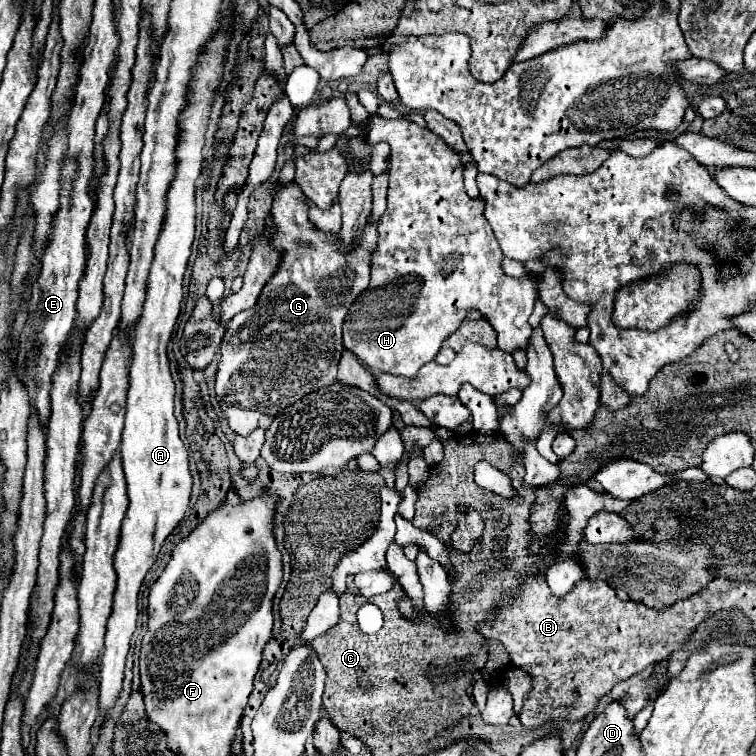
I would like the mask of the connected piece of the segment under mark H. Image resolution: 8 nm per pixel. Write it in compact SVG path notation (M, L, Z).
M377 114L370 117L372 122L372 128L368 132L368 142L375 144L378 142L387 142L391 148L391 160L393 160L393 166L391 166L391 172L389 172L389 196L387 196L387 210L385 214L381 216L379 220L379 244L377 248L373 250L371 254L371 284L365 292L361 292L357 296L357 300L351 304L347 316L345 316L345 322L343 322L343 346L353 352L361 364L369 366L371 370L379 370L379 372L387 372L387 374L395 374L395 376L409 376L413 378L417 374L417 370L431 362L443 340L453 334L459 324L465 320L465 316L471 312L471 310L477 310L481 314L485 314L485 318L491 322L491 326L497 330L497 340L499 340L499 348L503 352L515 352L515 350L527 350L529 346L529 338L533 334L533 328L531 324L527 322L531 312L533 312L533 306L535 306L535 300L539 298L537 294L537 282L535 280L529 280L529 278L509 278L503 270L501 270L501 258L503 258L503 252L493 236L493 230L489 228L489 222L485 220L483 216L483 210L485 210L485 202L479 198L479 200L473 200L467 196L465 188L463 188L463 164L459 160L459 156L439 138L439 136L433 136L433 132L429 132L427 128L421 128L413 122L407 122L405 119L386 119Z

